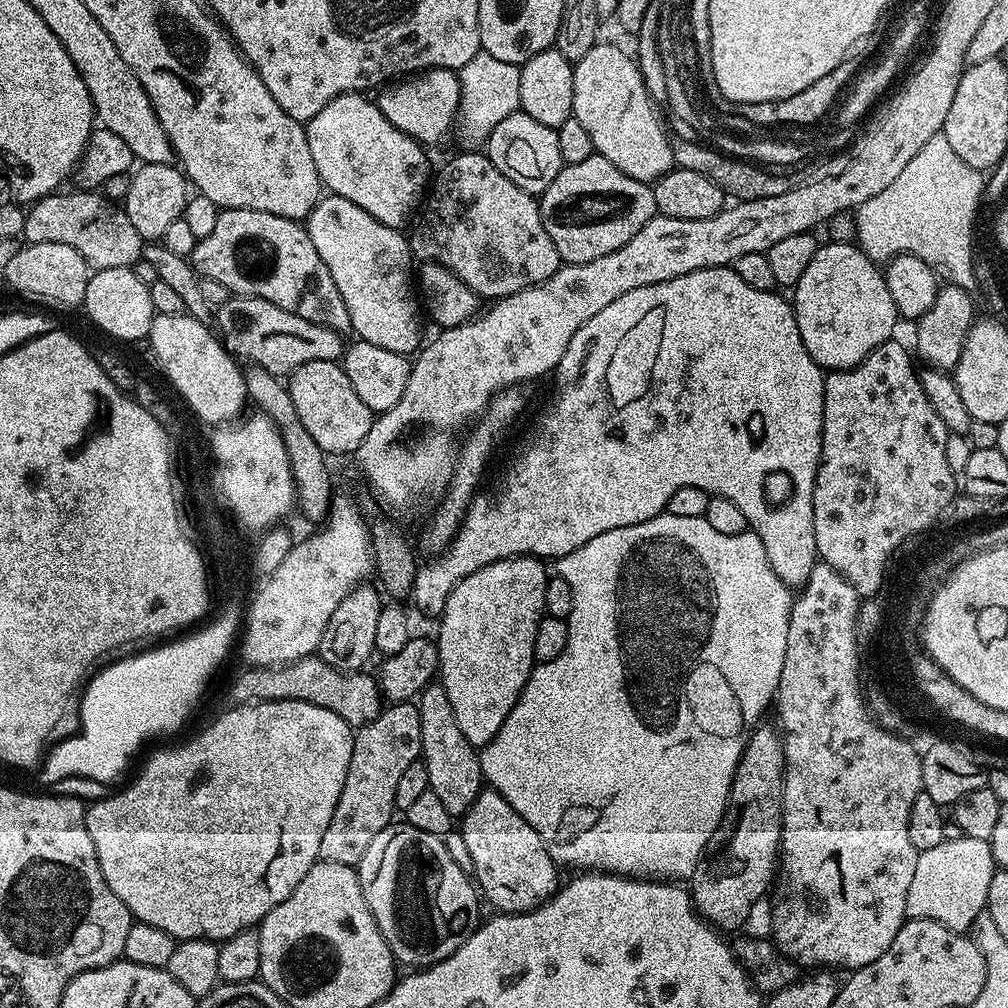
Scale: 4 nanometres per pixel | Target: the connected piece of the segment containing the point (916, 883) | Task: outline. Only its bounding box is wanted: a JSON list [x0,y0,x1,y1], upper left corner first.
[906,836,995,933]

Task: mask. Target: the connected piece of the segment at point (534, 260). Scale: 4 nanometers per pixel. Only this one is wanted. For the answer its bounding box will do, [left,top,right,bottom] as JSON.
[410,151,562,298]

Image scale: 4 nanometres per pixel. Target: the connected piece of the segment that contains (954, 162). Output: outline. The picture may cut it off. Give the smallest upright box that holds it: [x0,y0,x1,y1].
[855,134,985,289]

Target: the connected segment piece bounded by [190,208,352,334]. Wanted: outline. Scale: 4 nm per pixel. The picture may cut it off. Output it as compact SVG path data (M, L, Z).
M225 208L218 212L214 230L197 239L190 263L197 276L222 282L230 294L266 298L266 302L274 302L274 306L282 306L282 310L290 310L290 314L298 314L298 318L306 318L306 322L326 326L341 334L352 332L346 302L342 302L342 294L338 294L338 286L334 286L334 278L330 278L326 262L322 262L318 250L314 250L314 242L303 223L287 220L278 214L266 214L262 210Z

